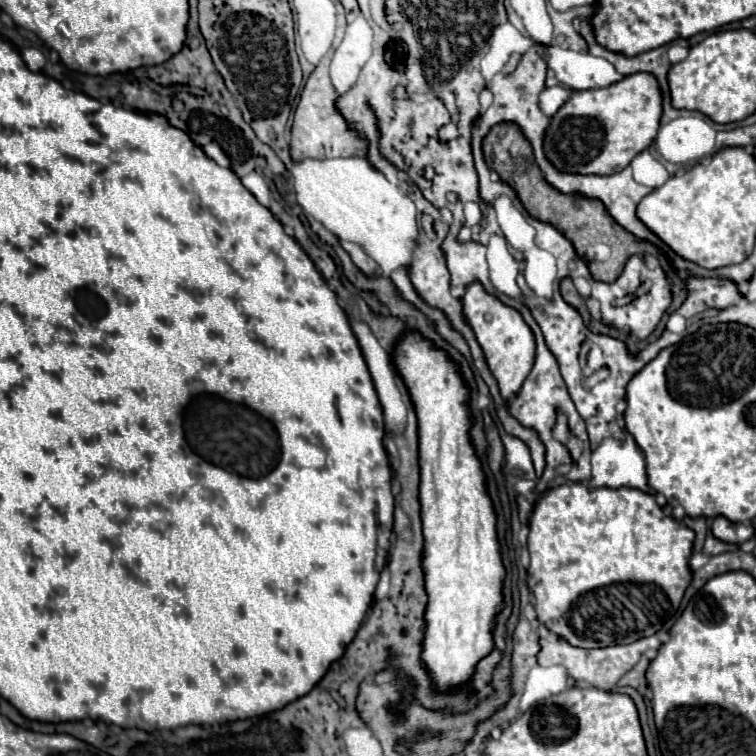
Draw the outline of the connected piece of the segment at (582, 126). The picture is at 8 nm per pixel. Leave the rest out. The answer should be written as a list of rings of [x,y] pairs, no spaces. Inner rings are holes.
[[[648,72],[624,76],[606,88],[572,92],[570,100],[552,116],[544,140],[544,154],[560,172],[614,174],[654,142],[660,116],[662,90]]]

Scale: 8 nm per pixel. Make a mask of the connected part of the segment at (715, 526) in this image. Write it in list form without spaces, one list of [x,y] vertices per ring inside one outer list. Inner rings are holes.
[[[716,516],[714,520],[712,520],[712,532],[714,532],[714,536],[718,538],[718,540],[722,540],[722,542],[730,542],[730,544],[742,544],[742,542],[746,542],[748,538],[752,538],[754,536],[754,526],[748,522],[748,526],[746,524],[740,524],[740,522],[730,522],[728,518],[724,518],[724,516]]]

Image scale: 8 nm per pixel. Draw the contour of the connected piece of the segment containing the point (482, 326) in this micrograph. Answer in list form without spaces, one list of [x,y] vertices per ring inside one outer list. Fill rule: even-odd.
[[[478,282],[468,286],[466,294],[462,296],[462,304],[464,304],[466,320],[472,326],[474,334],[484,350],[488,368],[494,374],[502,396],[510,398],[514,392],[518,392],[518,388],[522,388],[522,380],[526,380],[526,376],[530,374],[530,368],[534,366],[536,340],[534,340],[530,326],[524,322],[522,314],[518,310],[506,306],[496,296],[488,294],[486,288]]]

